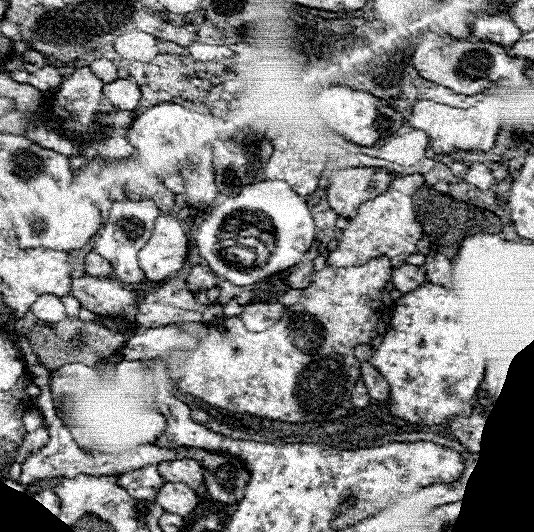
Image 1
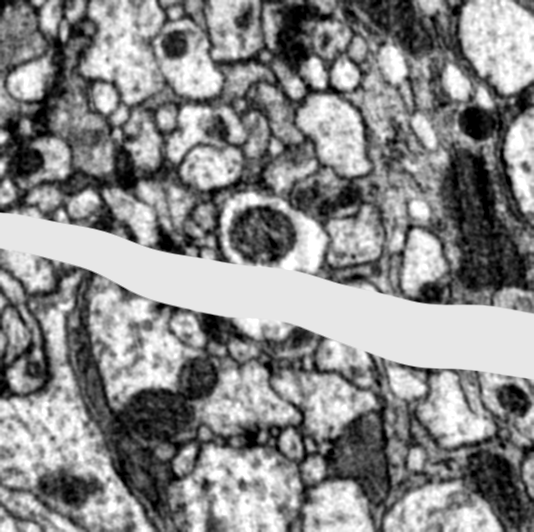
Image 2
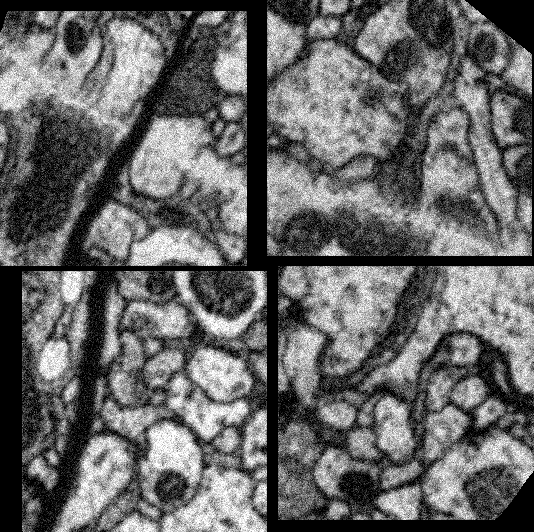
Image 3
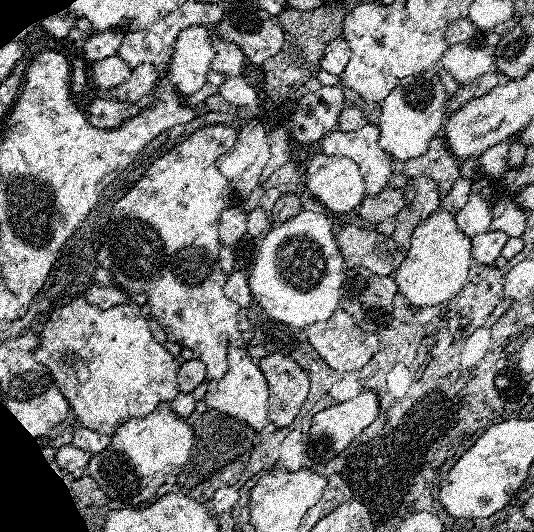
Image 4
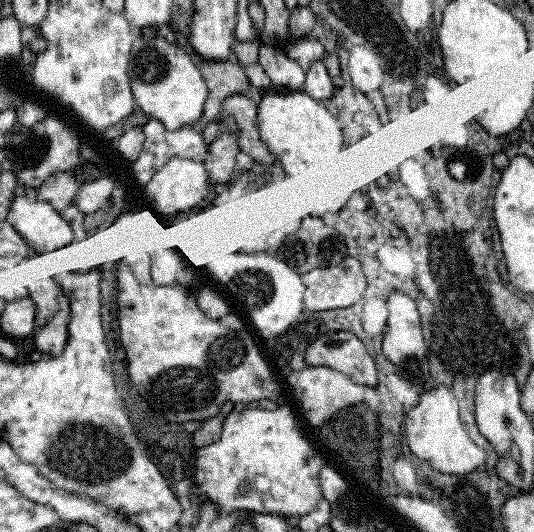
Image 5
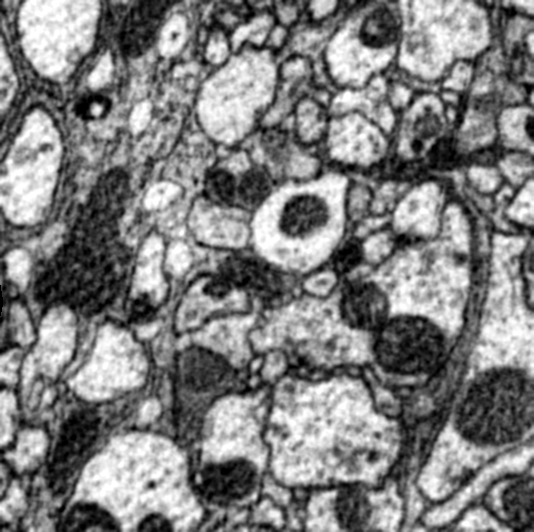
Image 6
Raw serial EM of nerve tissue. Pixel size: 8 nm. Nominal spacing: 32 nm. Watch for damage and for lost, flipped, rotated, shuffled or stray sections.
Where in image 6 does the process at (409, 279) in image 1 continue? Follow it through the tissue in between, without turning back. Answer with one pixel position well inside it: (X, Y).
(275, 363)

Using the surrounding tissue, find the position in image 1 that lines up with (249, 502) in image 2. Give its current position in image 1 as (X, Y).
(439, 344)

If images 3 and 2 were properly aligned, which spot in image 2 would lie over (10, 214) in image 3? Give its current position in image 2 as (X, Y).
(480, 173)

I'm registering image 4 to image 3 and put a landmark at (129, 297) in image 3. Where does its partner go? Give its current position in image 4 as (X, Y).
(389, 280)

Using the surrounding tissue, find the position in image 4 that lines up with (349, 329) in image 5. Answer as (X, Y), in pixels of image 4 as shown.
(311, 380)

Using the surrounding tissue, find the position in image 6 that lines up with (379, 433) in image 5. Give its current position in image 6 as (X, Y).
(175, 373)

